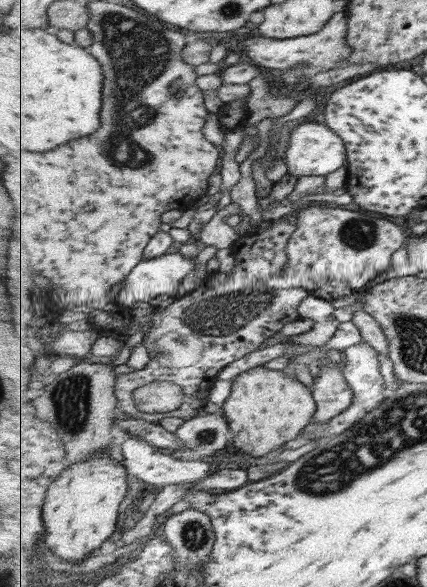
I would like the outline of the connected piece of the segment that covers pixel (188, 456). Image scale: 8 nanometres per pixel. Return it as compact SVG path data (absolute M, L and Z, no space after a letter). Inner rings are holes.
M203 414L184 422L176 431L183 442L183 449L172 450L171 455L178 460L204 461L206 456L228 446L232 430L225 416Z

